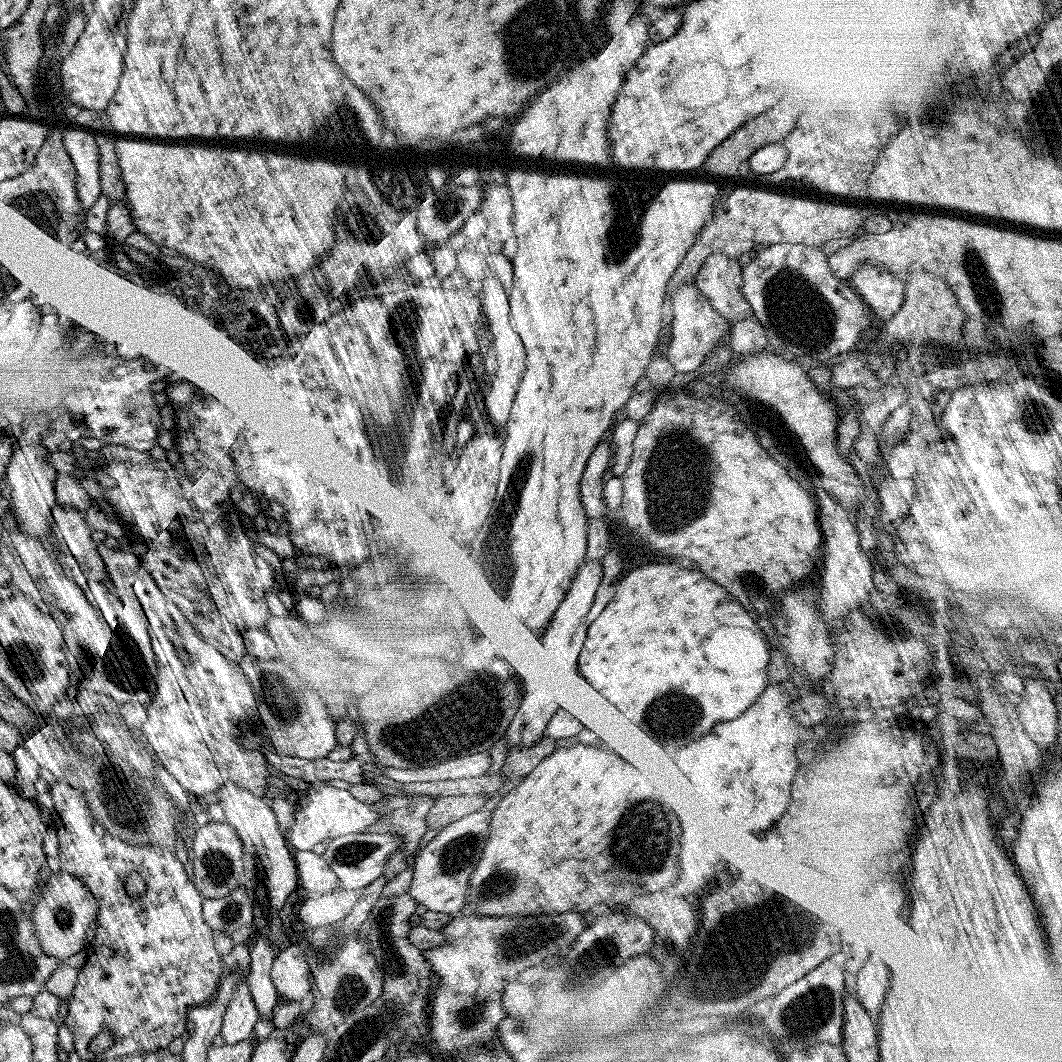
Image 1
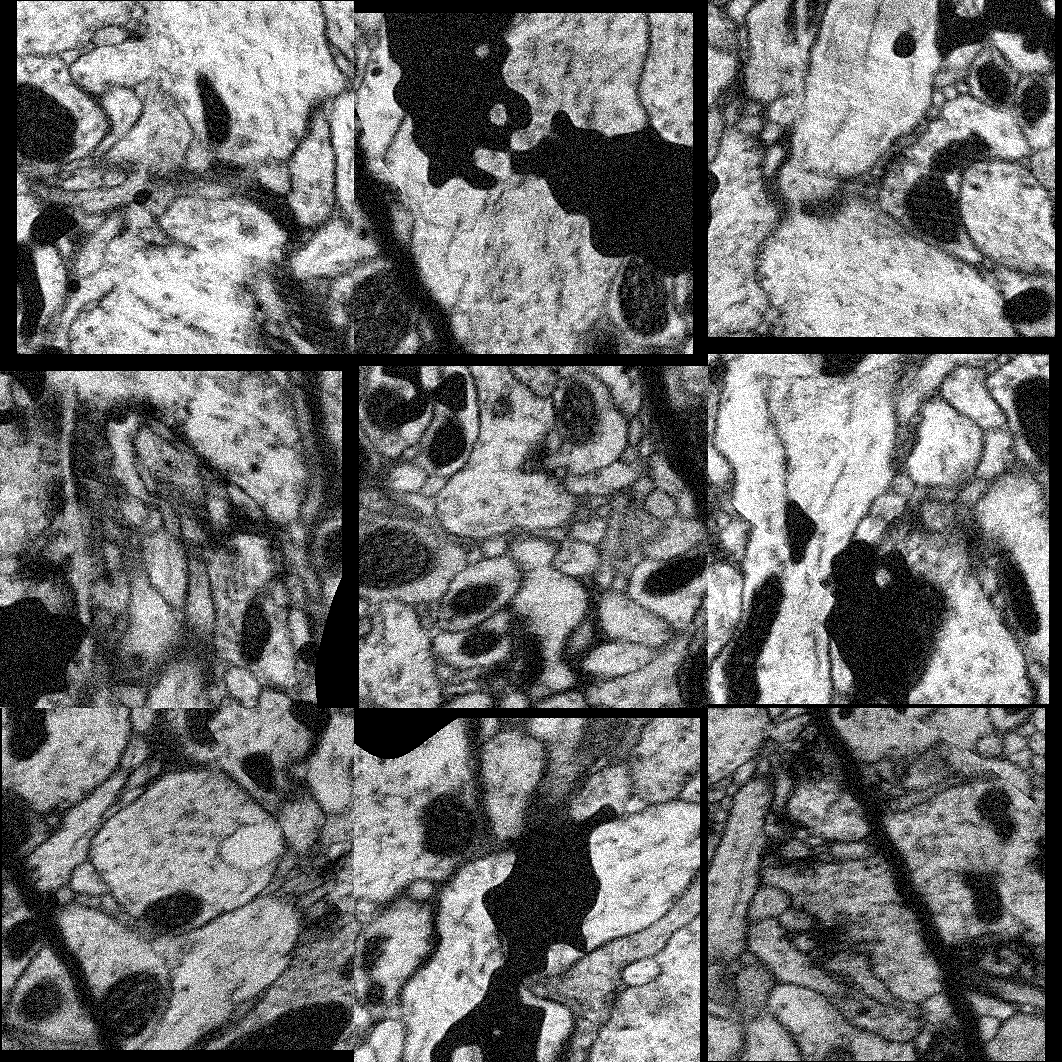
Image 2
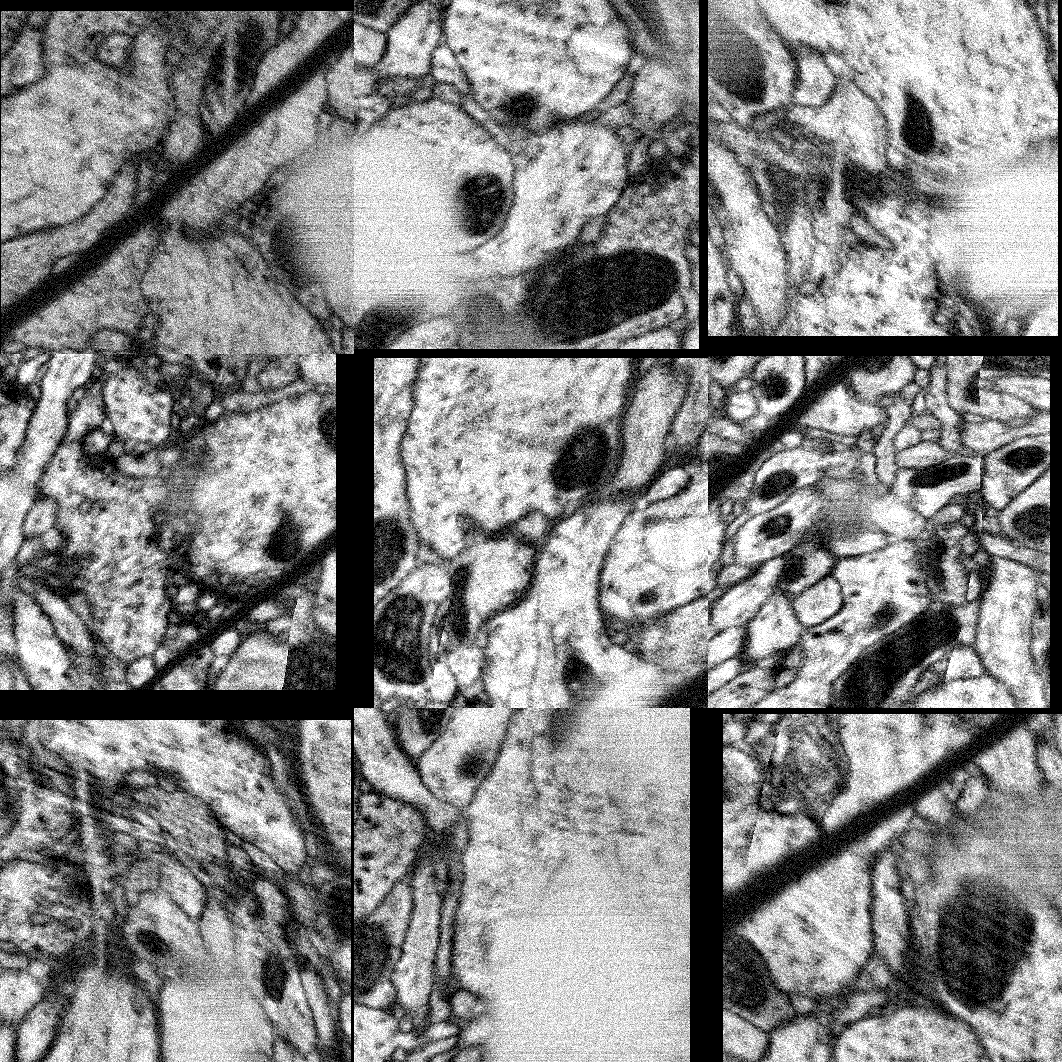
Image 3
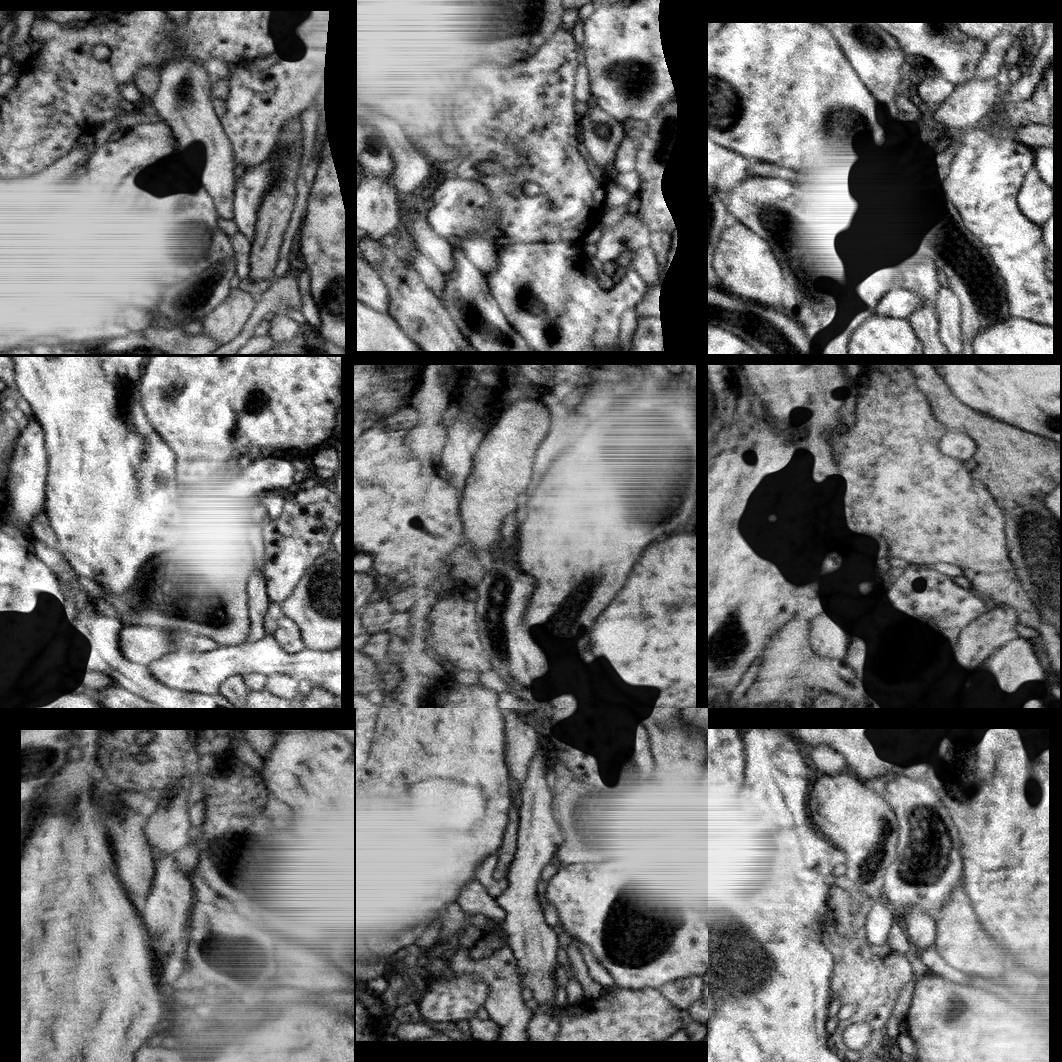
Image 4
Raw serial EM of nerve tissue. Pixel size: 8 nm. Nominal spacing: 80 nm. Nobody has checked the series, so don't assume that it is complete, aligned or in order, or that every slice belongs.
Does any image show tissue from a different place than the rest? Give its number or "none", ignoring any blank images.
none

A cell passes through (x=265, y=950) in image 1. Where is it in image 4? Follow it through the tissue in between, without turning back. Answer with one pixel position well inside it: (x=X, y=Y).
(x=374, y=207)

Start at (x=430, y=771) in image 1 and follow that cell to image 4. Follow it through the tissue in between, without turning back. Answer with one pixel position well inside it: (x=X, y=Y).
(x=143, y=645)

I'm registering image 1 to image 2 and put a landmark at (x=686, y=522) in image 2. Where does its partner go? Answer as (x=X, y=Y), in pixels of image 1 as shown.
(x=382, y=813)

